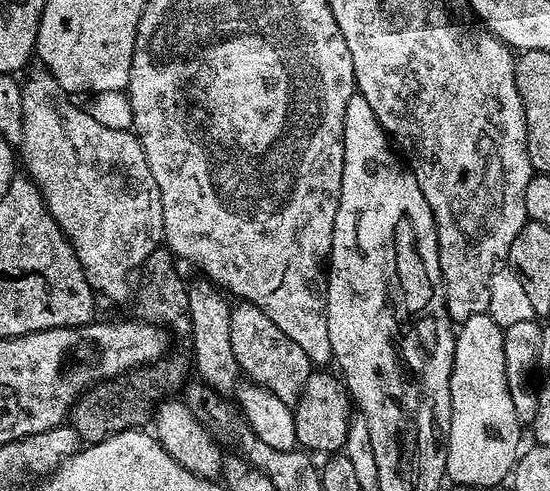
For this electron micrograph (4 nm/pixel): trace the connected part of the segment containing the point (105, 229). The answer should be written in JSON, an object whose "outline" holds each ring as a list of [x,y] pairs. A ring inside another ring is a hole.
{"outline":[[[37,71],[22,84],[20,160],[26,163],[25,175],[40,189],[54,220],[74,245],[74,252],[86,270],[91,288],[122,304],[132,296],[129,276],[134,271],[135,275],[145,265],[147,258],[164,240],[164,206],[160,202],[160,186],[156,186],[156,178],[152,178],[142,143],[133,131],[96,122],[96,118],[92,118],[86,110],[73,112],[66,108],[61,112],[54,97],[54,77],[49,71]]]}

